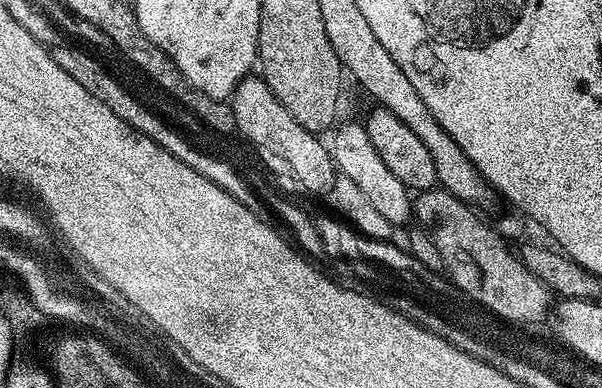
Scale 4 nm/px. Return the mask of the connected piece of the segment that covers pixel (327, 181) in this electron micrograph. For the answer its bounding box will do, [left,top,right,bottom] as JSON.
[229,75,337,194]

